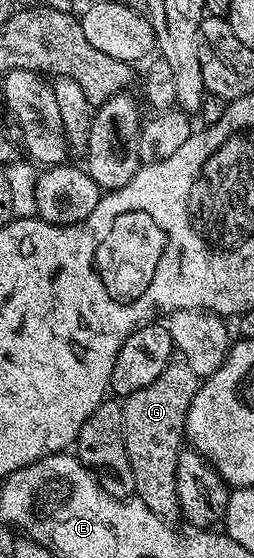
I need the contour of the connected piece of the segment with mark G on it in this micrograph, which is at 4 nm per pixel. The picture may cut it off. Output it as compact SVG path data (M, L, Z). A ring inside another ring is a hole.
M172 357L170 363L157 380L137 392L126 395L123 404L123 439L129 456L129 464L133 468L133 484L135 485L134 497L140 498L157 516L166 522L174 523L180 517L179 501L177 500L177 456L185 446L185 431L187 428L187 413L193 402L193 396L198 392L201 380L193 368L183 357Z

